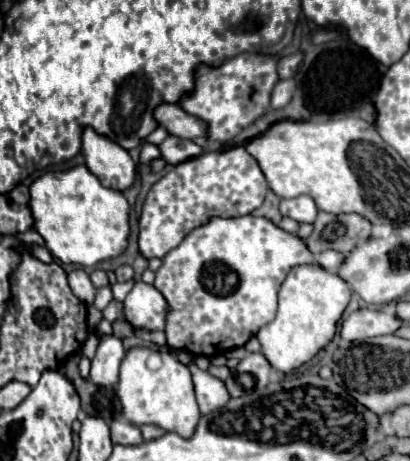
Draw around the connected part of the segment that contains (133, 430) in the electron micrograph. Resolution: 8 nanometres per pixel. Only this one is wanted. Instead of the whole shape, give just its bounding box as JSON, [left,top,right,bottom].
[110,419,144,445]

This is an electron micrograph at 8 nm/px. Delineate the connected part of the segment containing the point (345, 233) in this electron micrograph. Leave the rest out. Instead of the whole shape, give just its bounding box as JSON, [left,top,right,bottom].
[306,211,372,255]

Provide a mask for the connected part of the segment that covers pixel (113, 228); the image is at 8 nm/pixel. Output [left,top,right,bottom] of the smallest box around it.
[30,165,130,267]

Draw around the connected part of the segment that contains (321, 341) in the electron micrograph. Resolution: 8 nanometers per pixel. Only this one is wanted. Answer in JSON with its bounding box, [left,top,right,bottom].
[256,265,350,373]

